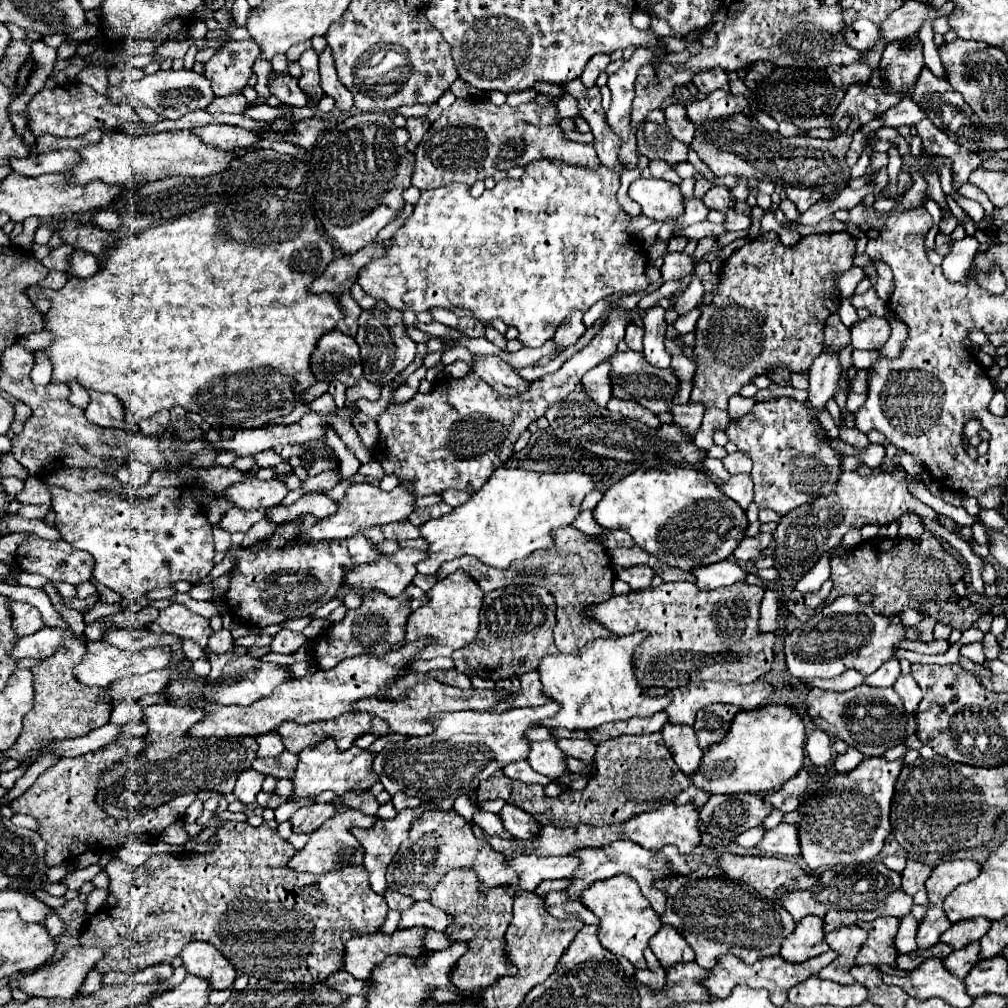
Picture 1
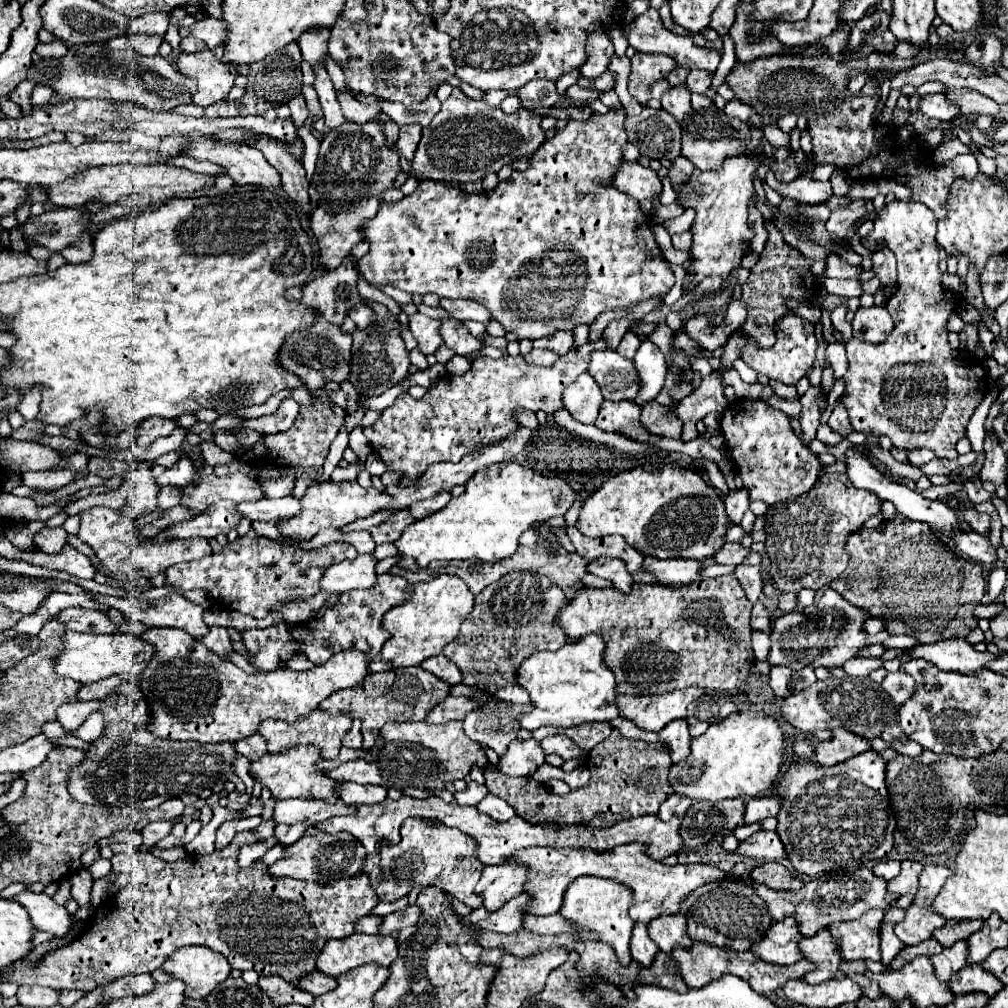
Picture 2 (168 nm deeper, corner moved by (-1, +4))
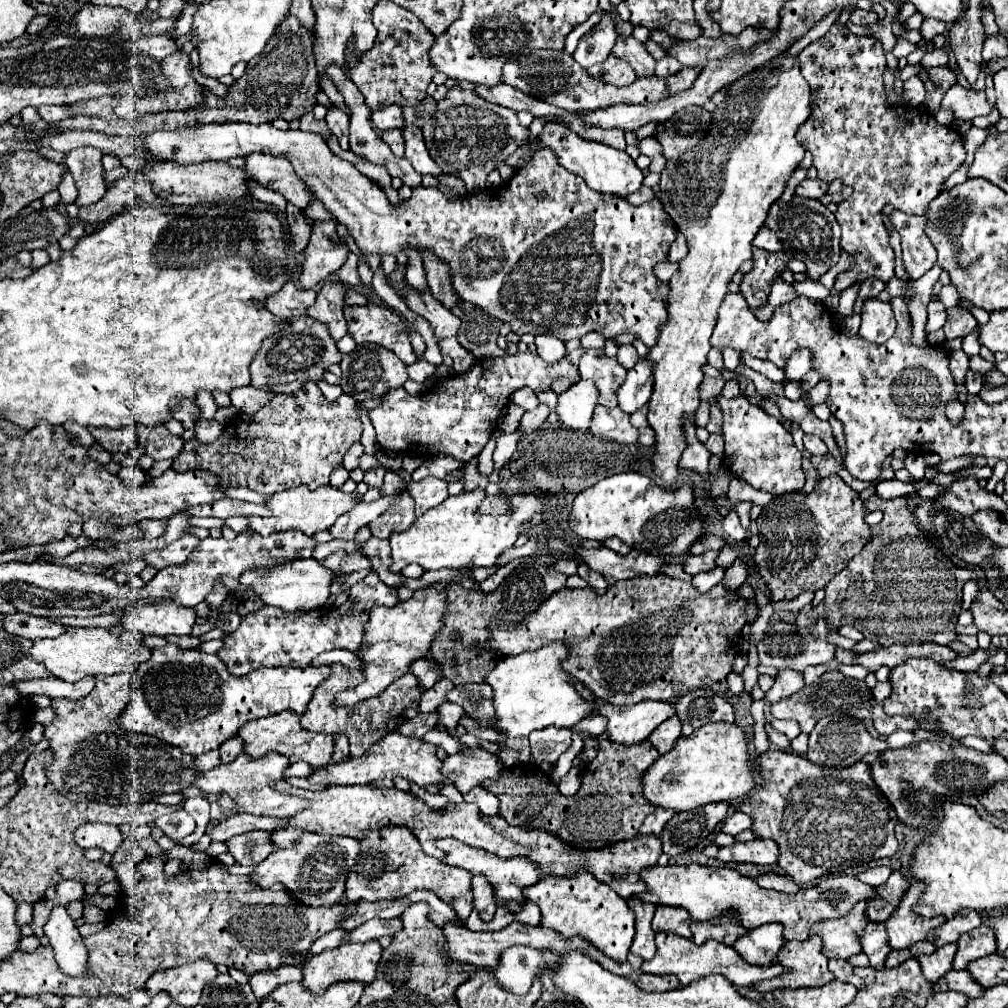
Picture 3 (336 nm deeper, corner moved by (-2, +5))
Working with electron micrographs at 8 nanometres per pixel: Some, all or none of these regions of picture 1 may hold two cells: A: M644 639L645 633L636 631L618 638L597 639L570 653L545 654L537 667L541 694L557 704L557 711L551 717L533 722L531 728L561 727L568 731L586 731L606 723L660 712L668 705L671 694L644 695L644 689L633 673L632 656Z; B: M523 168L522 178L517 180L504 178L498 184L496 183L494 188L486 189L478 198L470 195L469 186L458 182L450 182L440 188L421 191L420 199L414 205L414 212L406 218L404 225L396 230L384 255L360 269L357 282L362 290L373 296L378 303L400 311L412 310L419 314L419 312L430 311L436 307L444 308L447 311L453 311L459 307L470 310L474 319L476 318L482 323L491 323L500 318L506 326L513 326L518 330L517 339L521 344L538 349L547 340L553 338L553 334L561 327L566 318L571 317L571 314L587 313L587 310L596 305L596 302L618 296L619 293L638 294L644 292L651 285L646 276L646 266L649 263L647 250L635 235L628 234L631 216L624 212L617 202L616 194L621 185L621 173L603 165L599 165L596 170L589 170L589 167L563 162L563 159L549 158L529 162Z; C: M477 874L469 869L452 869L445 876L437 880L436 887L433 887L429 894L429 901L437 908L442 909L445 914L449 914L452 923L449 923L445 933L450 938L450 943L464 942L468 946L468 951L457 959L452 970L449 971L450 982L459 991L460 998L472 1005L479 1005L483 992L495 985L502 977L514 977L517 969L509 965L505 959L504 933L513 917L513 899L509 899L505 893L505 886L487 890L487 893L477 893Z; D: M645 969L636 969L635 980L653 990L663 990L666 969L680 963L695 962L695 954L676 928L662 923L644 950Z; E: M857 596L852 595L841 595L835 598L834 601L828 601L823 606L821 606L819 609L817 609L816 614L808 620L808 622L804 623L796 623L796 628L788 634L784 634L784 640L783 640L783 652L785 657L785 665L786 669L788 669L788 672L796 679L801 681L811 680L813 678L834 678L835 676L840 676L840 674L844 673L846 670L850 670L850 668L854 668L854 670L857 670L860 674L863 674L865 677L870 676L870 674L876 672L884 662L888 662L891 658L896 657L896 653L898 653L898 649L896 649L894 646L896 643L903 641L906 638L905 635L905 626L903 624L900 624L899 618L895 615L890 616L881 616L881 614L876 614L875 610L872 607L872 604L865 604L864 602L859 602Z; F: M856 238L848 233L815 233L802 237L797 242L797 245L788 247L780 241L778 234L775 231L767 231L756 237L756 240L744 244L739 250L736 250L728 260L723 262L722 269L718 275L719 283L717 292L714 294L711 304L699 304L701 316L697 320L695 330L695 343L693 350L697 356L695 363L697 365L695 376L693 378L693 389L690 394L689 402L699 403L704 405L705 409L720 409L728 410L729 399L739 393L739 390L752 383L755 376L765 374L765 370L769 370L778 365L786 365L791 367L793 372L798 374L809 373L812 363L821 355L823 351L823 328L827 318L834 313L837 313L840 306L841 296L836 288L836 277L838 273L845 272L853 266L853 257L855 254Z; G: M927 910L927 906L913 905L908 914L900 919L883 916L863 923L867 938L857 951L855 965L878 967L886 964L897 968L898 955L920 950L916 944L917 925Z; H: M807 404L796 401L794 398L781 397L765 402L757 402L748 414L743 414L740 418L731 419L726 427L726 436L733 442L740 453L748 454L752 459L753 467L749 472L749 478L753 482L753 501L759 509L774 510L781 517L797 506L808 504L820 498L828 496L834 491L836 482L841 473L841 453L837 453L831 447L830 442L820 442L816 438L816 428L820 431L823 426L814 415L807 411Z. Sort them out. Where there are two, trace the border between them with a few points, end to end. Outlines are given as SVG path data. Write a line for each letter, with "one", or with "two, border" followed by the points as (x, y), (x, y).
A: one
B: one
C: one
D: two, border (649, 946), (656, 958), (665, 969)
E: one
F: one
G: two, border (899, 919), (892, 939), (892, 946), (898, 954)
H: one

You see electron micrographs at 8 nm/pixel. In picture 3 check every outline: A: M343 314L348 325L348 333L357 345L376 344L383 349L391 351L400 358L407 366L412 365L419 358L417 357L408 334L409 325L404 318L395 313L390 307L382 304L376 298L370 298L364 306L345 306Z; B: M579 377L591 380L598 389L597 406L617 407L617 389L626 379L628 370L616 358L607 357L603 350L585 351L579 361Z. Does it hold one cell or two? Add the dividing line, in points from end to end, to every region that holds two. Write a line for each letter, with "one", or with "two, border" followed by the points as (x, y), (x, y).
A: one
B: one

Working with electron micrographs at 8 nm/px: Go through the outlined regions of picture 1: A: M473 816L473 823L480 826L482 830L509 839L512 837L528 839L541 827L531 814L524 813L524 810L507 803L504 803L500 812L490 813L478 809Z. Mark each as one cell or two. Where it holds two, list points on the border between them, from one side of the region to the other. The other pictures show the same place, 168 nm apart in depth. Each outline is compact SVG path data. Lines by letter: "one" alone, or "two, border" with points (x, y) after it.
A: two, border (497, 813), (502, 828), (512, 836)

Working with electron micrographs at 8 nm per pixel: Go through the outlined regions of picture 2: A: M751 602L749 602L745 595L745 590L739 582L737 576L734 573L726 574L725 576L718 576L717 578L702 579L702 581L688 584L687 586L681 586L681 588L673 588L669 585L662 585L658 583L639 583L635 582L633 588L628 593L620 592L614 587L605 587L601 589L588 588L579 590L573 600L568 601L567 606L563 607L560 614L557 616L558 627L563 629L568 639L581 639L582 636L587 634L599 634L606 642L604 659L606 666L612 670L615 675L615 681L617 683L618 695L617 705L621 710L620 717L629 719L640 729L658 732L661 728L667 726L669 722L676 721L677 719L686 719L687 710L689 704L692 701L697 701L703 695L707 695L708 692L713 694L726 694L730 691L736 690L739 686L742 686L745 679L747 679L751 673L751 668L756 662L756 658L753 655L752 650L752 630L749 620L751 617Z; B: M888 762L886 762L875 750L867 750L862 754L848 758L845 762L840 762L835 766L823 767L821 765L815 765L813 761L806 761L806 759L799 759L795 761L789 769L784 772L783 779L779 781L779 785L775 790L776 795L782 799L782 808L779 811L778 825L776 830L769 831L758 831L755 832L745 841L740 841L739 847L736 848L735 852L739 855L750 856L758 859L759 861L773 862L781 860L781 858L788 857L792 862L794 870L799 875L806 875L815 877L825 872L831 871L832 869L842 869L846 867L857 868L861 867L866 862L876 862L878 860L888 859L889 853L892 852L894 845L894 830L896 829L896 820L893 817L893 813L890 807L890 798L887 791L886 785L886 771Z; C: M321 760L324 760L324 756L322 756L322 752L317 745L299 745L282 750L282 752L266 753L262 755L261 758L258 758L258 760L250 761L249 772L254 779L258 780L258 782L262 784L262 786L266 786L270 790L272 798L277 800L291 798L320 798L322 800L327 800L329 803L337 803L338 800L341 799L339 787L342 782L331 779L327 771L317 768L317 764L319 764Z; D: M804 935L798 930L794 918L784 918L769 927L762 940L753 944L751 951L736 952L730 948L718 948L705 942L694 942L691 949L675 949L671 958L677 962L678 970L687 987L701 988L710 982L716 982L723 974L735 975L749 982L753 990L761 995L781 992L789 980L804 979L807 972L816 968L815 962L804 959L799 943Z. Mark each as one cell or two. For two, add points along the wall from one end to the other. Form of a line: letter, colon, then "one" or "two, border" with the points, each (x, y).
A: two, border (709, 691), (702, 686), (688, 685), (680, 689), (656, 694), (618, 695)
B: two, border (776, 830), (777, 836), (783, 842), (787, 856)
C: one
D: two, border (749, 951), (770, 963), (791, 964), (801, 958), (803, 959)

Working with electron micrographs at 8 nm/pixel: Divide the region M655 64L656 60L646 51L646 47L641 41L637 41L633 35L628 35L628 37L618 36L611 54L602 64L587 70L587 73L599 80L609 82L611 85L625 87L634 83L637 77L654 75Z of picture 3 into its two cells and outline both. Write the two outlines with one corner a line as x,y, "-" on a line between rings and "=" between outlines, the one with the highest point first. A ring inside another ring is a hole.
633,35
618,36
611,54
627,61
637,77
654,75
656,60
646,51
645,45
641,41
637,41
=
610,54
602,64
587,70
589,75
609,82
611,85
625,87
636,81
636,73
630,68
627,61
619,59

